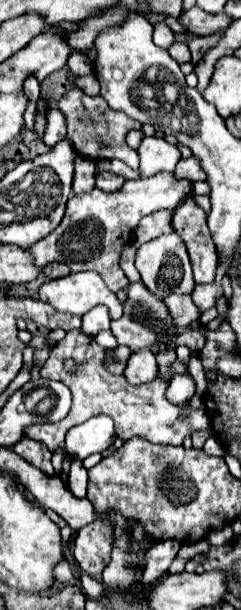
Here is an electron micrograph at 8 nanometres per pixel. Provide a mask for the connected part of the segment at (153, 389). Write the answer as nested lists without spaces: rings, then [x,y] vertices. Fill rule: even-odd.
[[[70,330],[66,334],[66,338],[58,342],[58,346],[50,352],[50,358],[46,360],[40,374],[44,378],[50,378],[50,380],[60,380],[70,388],[72,408],[70,408],[70,414],[56,424],[34,424],[34,426],[26,428],[28,438],[44,442],[50,450],[56,450],[58,446],[64,448],[66,432],[72,426],[78,426],[78,424],[82,424],[88,418],[98,416],[98,414],[106,414],[114,420],[116,436],[124,442],[134,438],[134,436],[144,436],[154,444],[182,446],[184,438],[192,436],[192,432],[210,428],[210,420],[208,420],[208,414],[204,410],[190,410],[190,416],[186,420],[178,418],[182,406],[174,406],[166,400],[164,390],[166,390],[168,382],[160,380],[160,376],[148,384],[130,386],[124,376],[114,376],[114,374],[104,370],[104,366],[102,366],[104,358],[106,358],[104,348],[98,346],[96,340],[86,336],[82,330]],[[68,358],[72,358],[76,362],[74,372],[68,372],[64,368],[64,360],[68,360]]]

